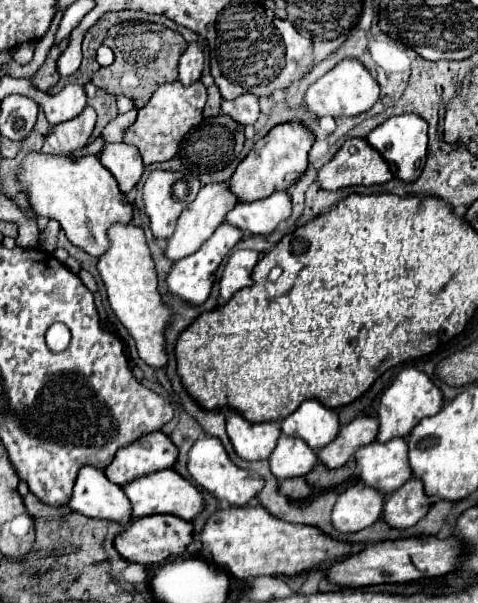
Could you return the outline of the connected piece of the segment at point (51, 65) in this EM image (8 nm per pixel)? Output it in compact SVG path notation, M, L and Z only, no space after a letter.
M59 41L55 47L51 47L45 63L39 67L39 71L35 73L35 77L31 77L33 85L41 91L49 91L55 83L57 83L57 59L59 59L59 45L63 41Z

